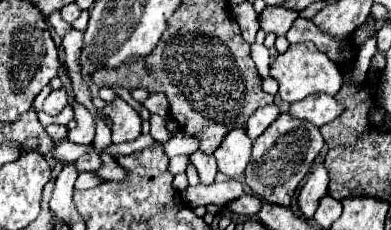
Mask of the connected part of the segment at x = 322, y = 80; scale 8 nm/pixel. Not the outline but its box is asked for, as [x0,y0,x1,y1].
[270,42,342,102]

